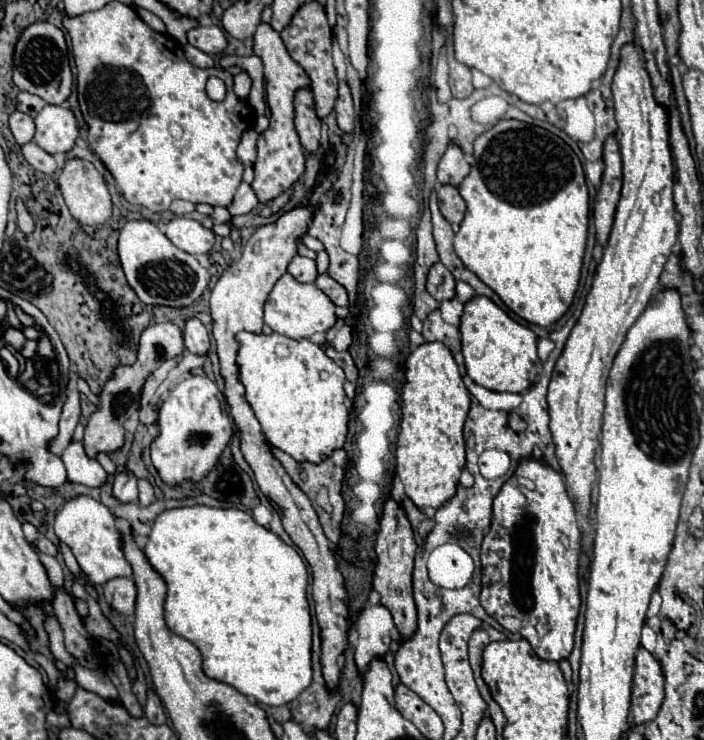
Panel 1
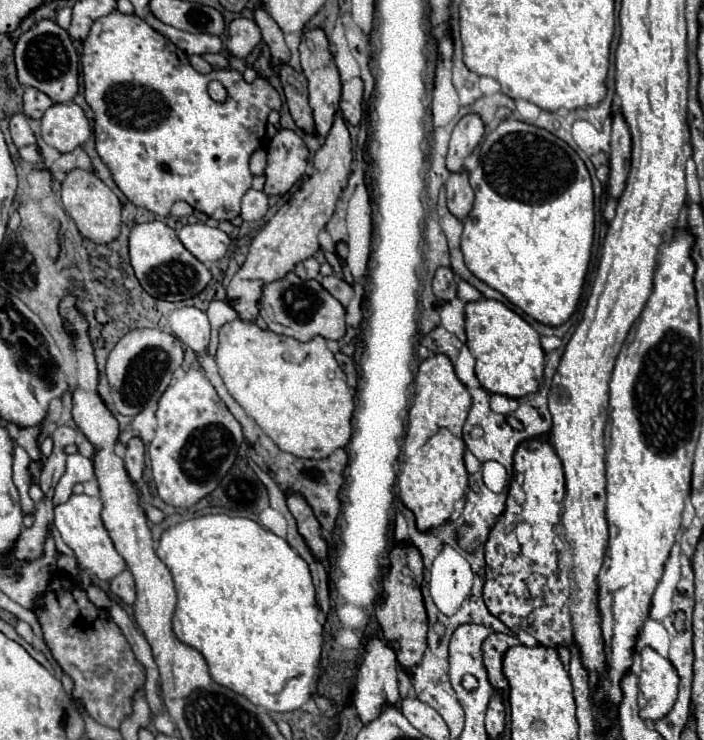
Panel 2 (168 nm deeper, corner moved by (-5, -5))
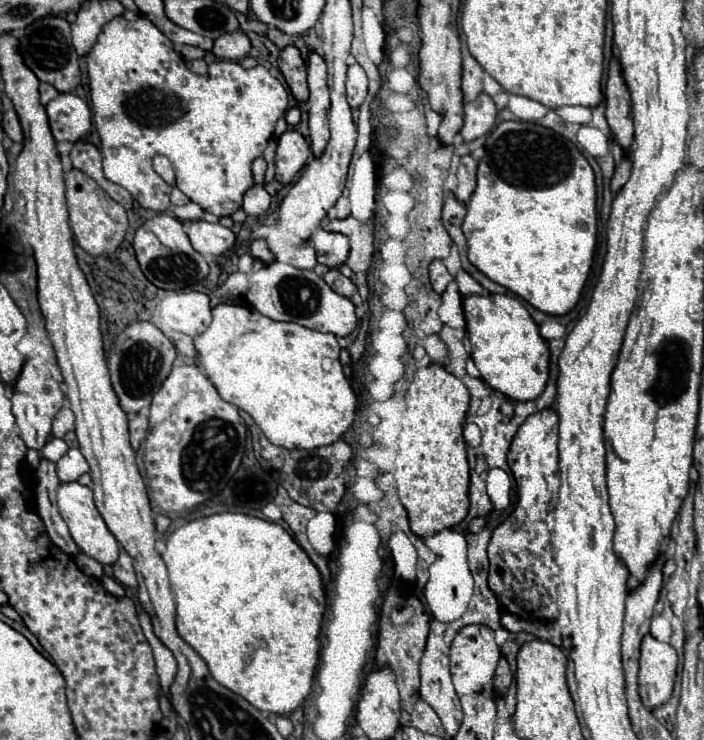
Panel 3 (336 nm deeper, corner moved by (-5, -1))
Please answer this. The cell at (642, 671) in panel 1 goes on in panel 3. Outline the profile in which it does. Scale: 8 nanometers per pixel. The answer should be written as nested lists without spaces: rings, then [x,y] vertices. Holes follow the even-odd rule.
[[[646,635],[642,641],[640,655],[640,701],[648,709],[664,705],[674,687],[678,655],[676,649],[668,643],[656,641],[652,635]]]

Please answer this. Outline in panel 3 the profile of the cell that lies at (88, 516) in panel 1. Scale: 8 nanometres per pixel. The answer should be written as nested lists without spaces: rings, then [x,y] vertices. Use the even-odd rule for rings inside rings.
[[[62,483],[58,487],[58,509],[60,509],[60,515],[62,519],[66,521],[68,529],[70,529],[70,535],[72,539],[76,541],[78,549],[82,553],[86,553],[88,557],[96,559],[98,563],[102,565],[114,565],[116,559],[118,559],[118,553],[120,553],[120,545],[118,541],[114,539],[114,535],[108,531],[104,519],[100,517],[96,505],[94,505],[94,495],[88,487],[80,485],[80,483]]]

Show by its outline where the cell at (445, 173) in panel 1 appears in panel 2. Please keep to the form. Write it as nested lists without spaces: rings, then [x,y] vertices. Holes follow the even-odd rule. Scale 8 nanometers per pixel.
[[[468,113],[464,115],[458,125],[454,127],[452,139],[450,139],[450,149],[446,157],[446,167],[450,171],[460,171],[464,169],[464,159],[472,153],[472,149],[480,143],[484,135],[484,123],[478,113]]]

